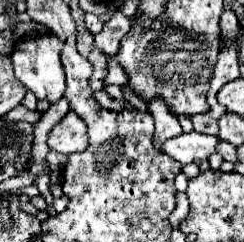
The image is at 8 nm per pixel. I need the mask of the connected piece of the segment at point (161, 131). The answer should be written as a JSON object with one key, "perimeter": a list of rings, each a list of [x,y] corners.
{"perimeter":[[[155,97],[149,103],[149,113],[155,119],[155,133],[153,133],[153,147],[157,149],[157,153],[163,153],[163,143],[171,137],[177,137],[183,133],[177,117],[173,117],[169,113],[169,107],[165,105],[165,101],[161,101],[161,97]]]}

